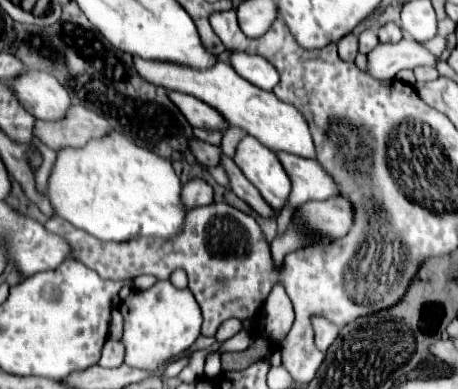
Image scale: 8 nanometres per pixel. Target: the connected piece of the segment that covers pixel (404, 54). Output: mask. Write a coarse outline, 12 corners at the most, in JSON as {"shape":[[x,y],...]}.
{"shape":[[414,39],[378,43],[368,55],[368,75],[394,79],[402,69],[436,65]]}

